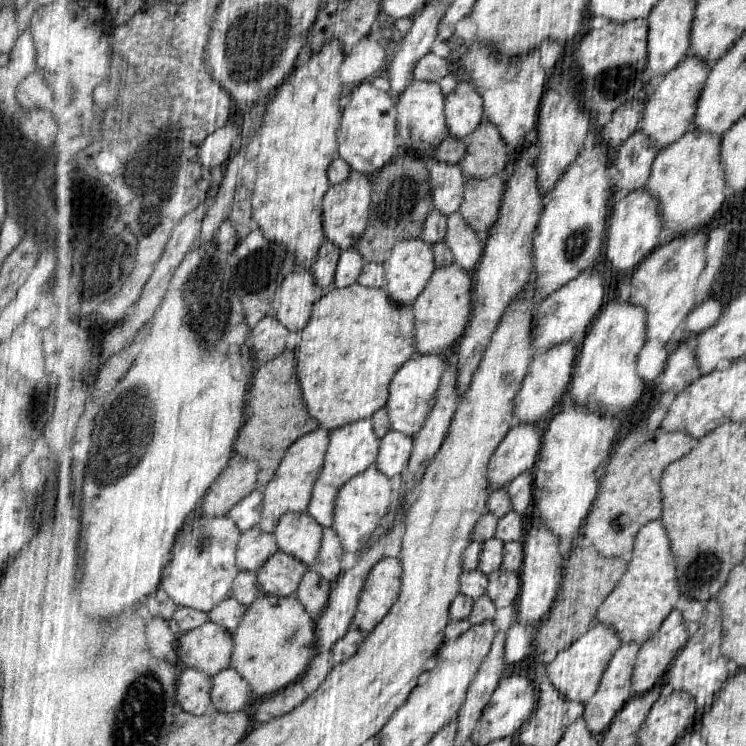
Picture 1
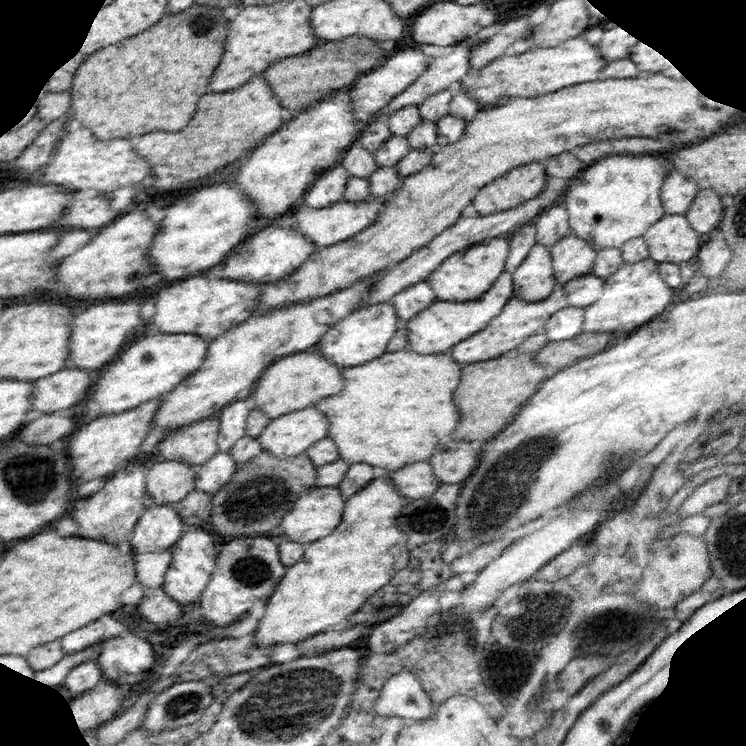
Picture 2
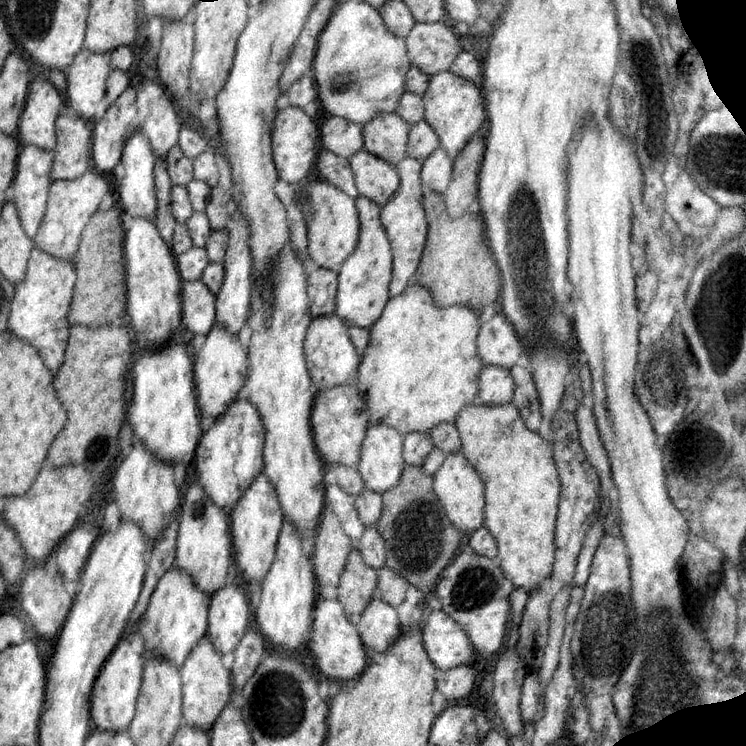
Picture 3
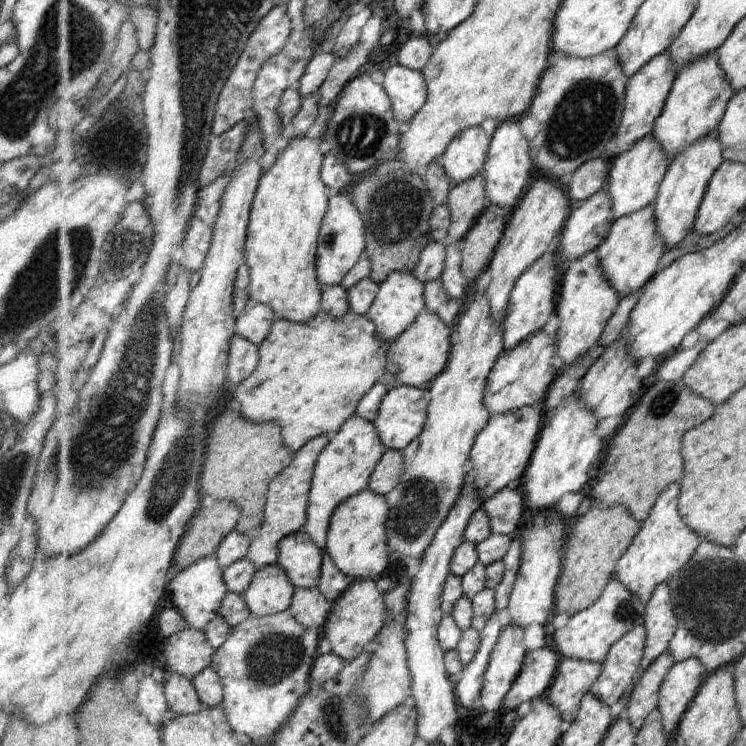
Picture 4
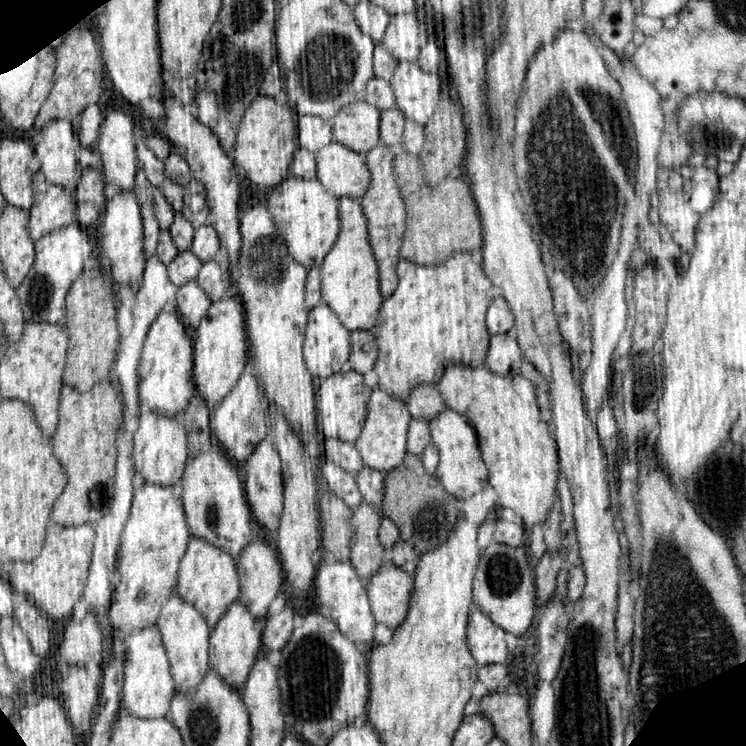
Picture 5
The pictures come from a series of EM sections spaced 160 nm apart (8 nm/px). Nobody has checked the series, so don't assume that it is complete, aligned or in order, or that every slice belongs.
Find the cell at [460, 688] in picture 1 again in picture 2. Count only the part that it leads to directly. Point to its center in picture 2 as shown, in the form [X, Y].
[538, 69]

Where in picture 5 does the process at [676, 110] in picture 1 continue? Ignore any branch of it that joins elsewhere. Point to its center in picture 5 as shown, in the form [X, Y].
[233, 643]

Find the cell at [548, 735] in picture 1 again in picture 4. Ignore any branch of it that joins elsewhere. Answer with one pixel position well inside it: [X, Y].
[575, 677]

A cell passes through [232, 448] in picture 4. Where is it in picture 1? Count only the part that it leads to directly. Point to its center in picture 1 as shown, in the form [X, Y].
[278, 416]

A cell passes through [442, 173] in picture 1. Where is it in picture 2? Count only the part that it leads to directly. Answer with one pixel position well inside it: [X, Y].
[210, 475]

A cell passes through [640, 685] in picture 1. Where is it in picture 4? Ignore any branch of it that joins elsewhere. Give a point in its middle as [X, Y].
[661, 625]

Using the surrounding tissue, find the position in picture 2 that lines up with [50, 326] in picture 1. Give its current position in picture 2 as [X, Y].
[609, 589]

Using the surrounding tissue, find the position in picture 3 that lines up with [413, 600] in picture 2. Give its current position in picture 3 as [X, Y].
[588, 471]

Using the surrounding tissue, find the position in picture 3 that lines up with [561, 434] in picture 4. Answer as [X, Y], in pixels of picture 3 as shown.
[176, 390]

